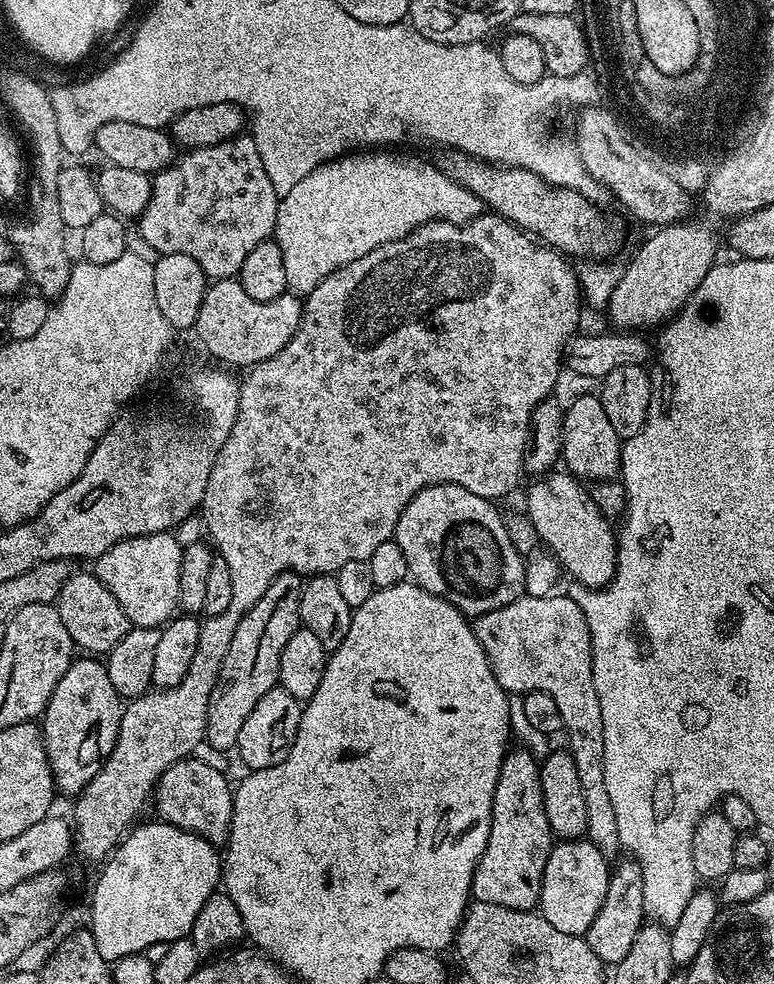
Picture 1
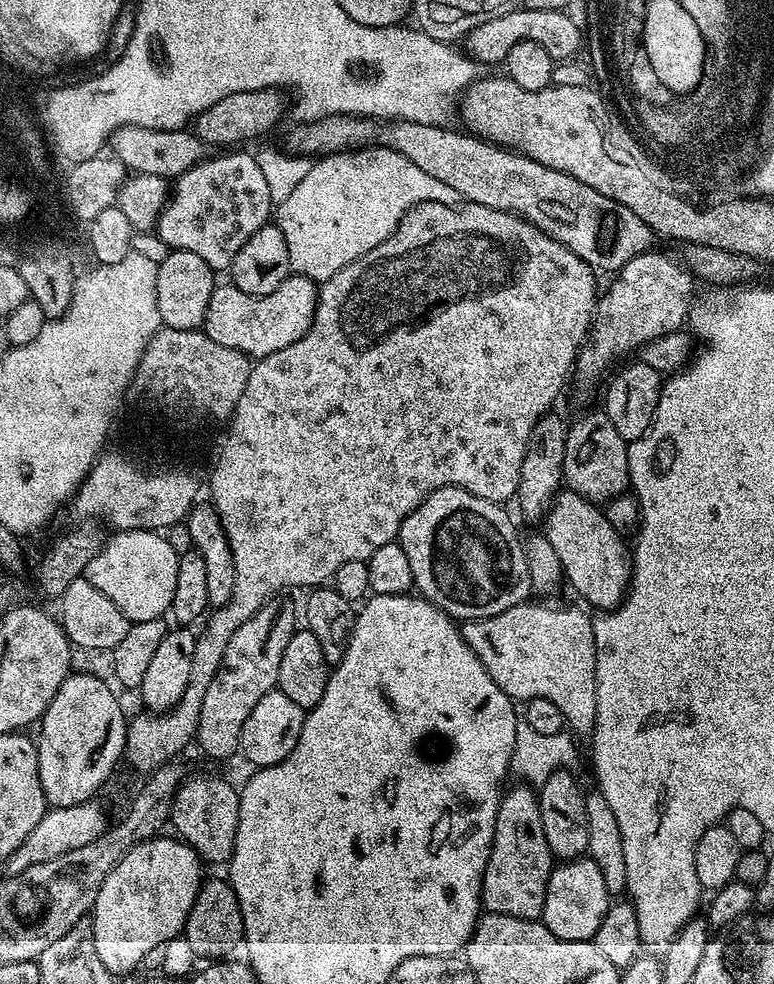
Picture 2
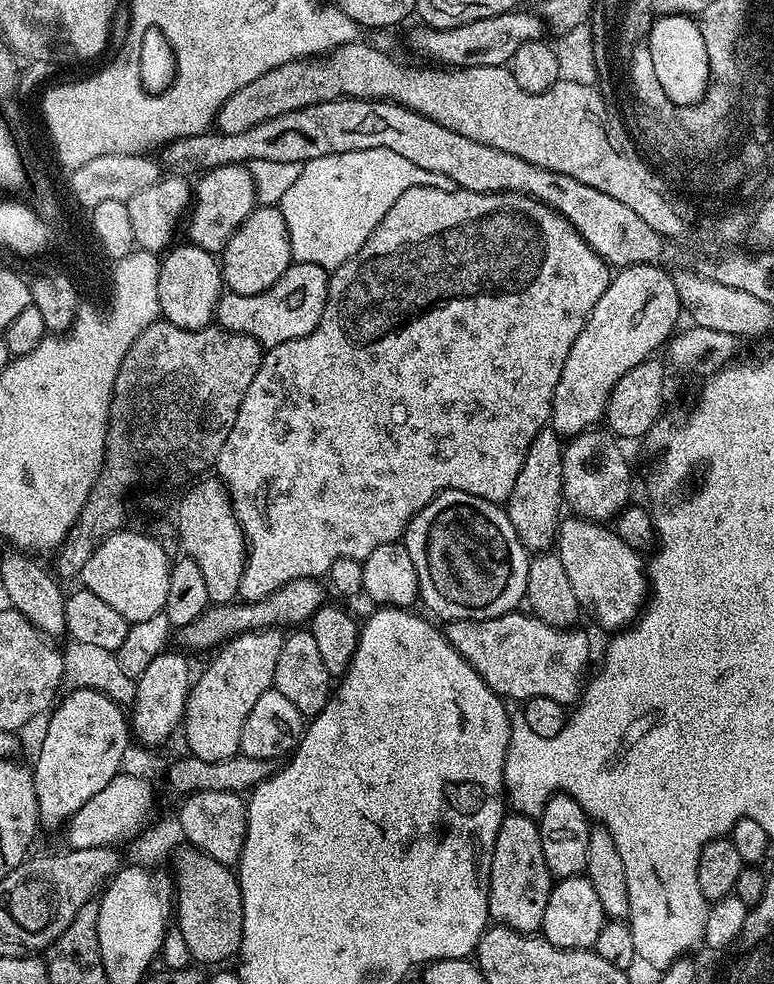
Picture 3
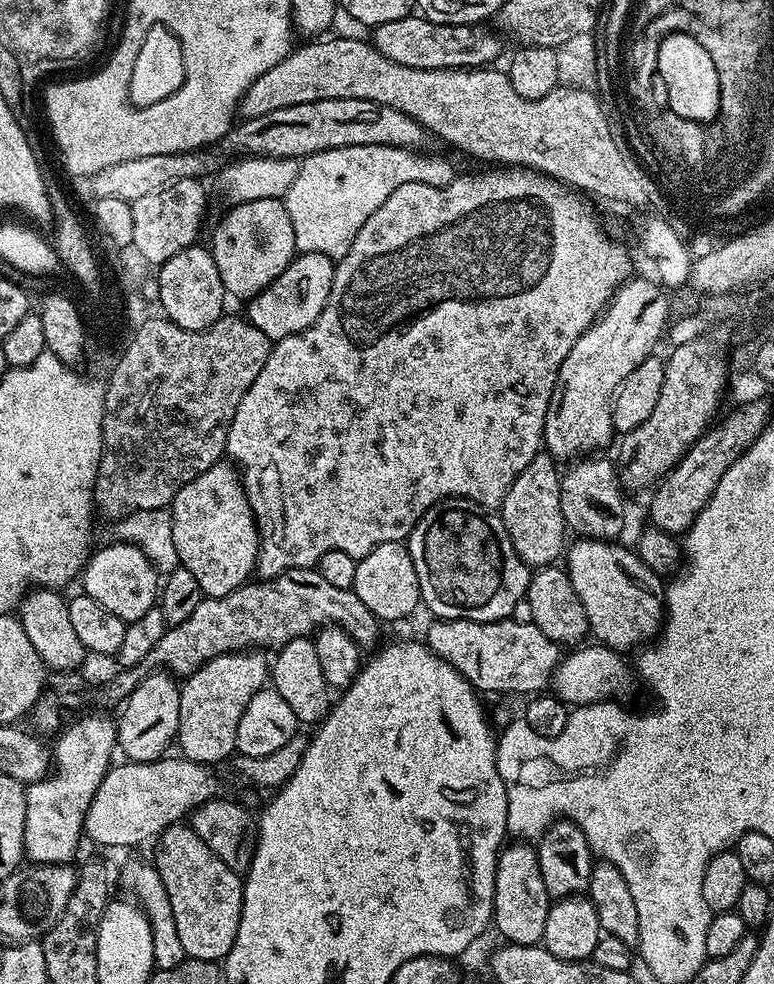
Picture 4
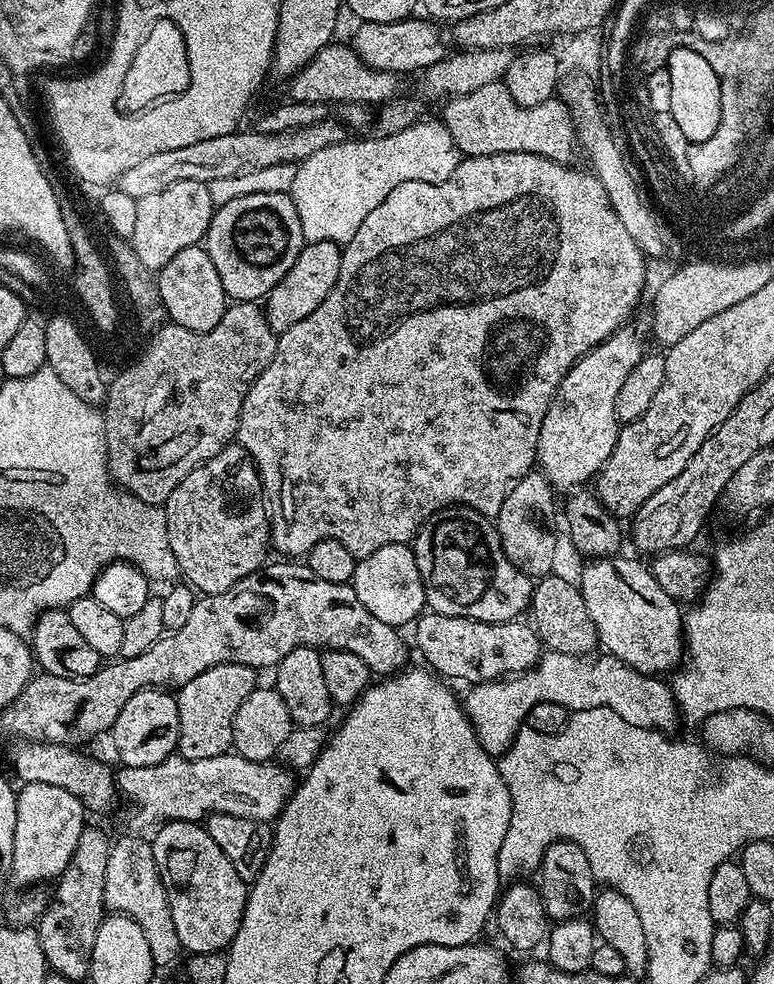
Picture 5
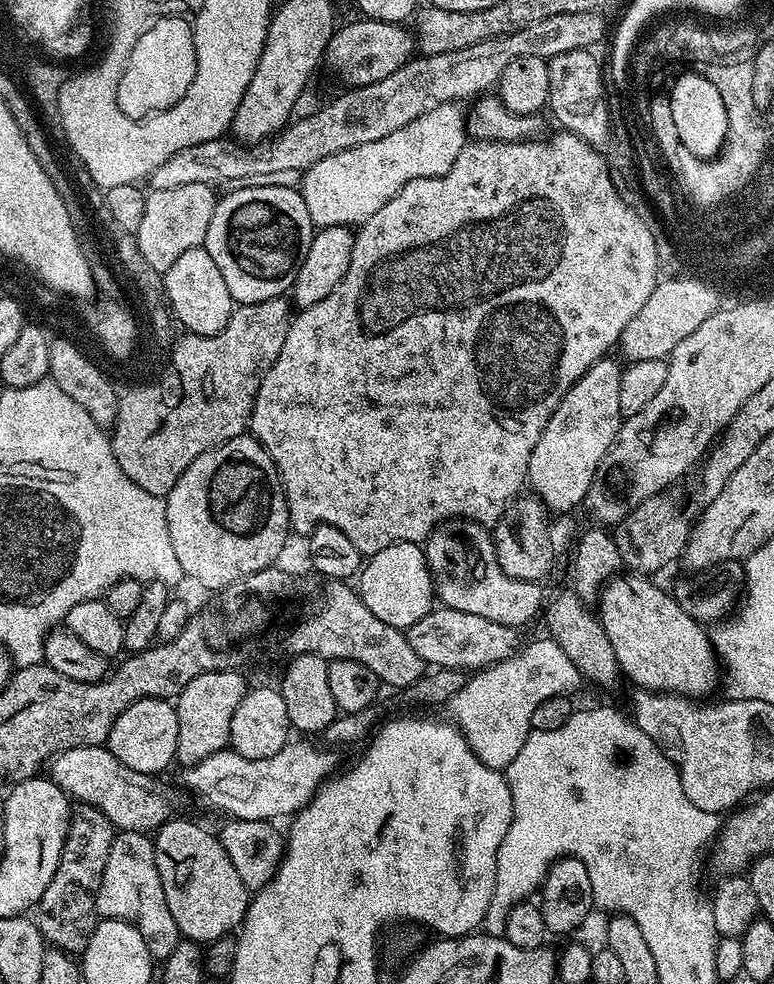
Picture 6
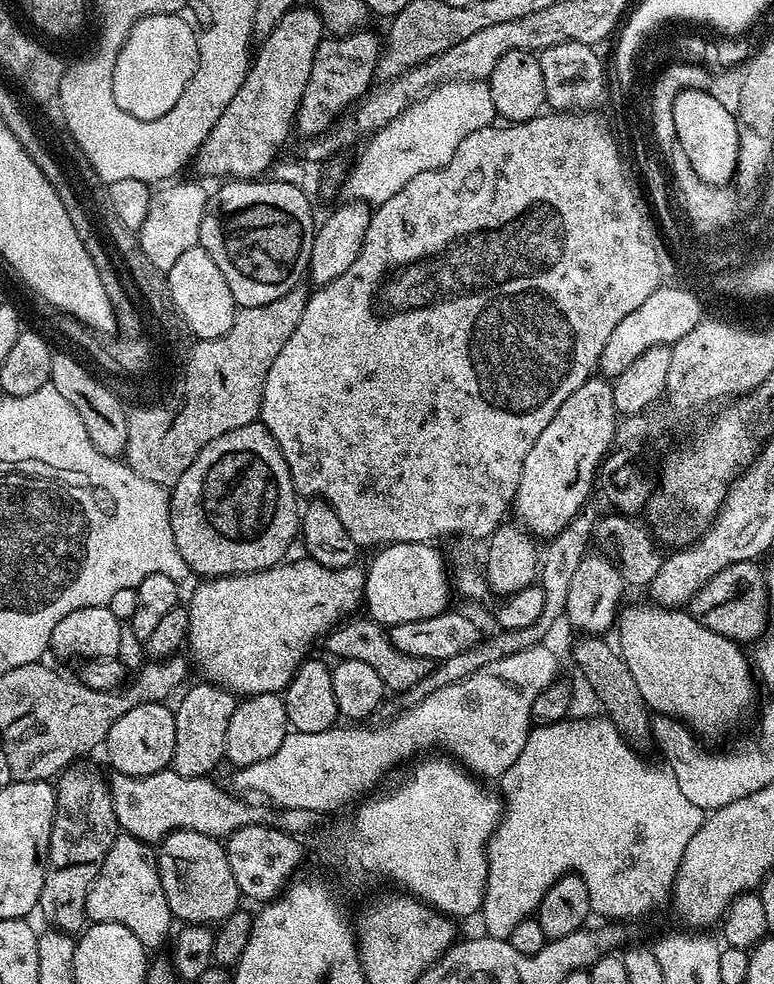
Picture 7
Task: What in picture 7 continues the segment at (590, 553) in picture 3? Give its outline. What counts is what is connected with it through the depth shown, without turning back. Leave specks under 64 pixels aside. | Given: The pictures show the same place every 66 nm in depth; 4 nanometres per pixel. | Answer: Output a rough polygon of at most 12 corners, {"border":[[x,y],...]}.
{"border":[[621,607],[618,651],[653,713],[697,737],[756,700],[741,645],[687,610]]}

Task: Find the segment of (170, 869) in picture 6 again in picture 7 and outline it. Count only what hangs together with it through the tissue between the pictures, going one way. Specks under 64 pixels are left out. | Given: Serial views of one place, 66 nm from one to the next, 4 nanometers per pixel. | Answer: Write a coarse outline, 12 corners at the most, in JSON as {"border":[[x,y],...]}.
{"border":[[173,832],[157,864],[184,924],[212,926],[242,897],[223,845]]}

